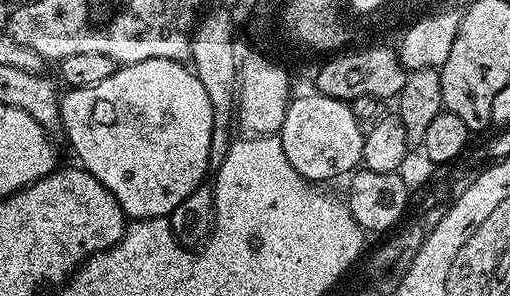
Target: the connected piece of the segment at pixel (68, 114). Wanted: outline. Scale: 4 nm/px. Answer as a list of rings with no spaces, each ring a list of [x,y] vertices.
[[[146,59],[119,66],[95,87],[65,90],[59,98],[58,114],[61,130],[78,155],[77,162],[81,168],[112,191],[122,212],[131,220],[170,216],[186,197],[205,182],[213,107],[197,74],[183,62]]]

